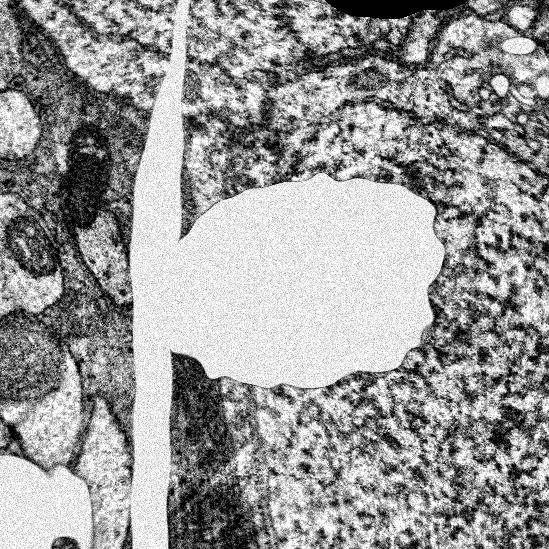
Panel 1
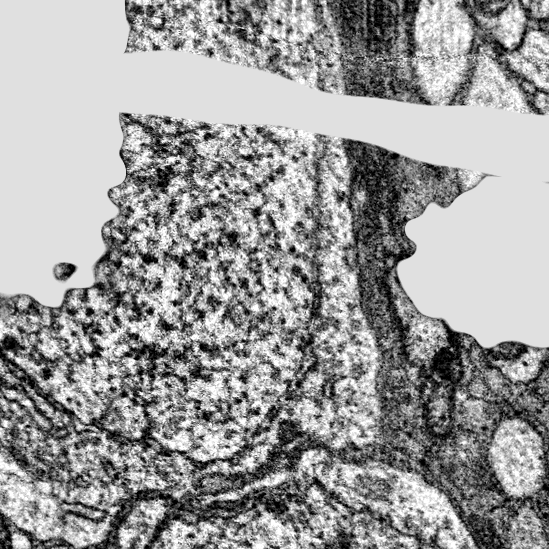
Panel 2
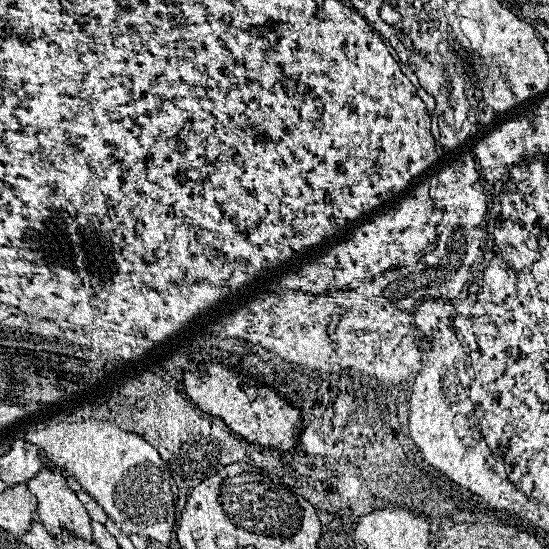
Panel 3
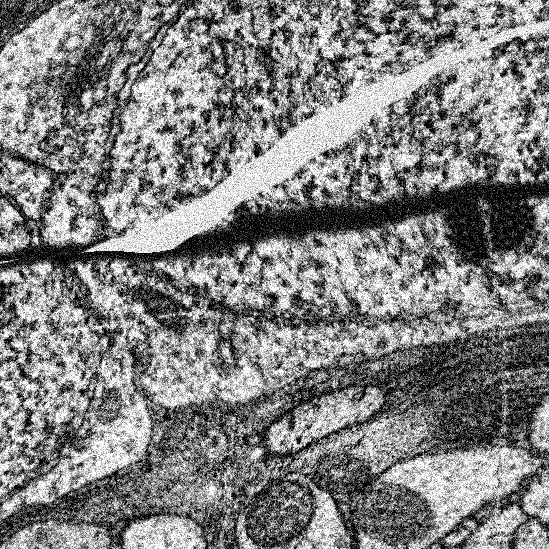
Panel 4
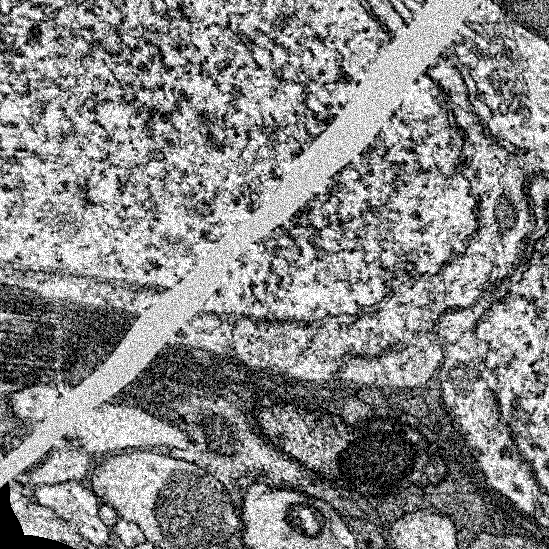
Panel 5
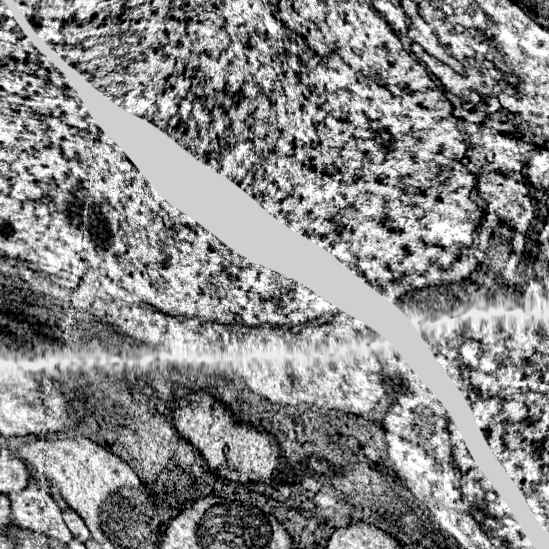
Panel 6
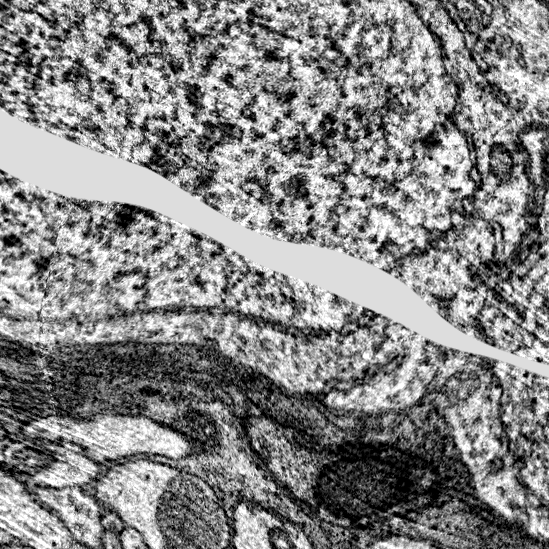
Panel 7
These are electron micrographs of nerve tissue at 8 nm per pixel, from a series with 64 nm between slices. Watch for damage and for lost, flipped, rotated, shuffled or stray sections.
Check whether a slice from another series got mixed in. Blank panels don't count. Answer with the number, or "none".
none

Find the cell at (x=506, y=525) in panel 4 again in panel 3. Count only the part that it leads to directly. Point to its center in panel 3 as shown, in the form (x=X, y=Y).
(x=57, y=504)

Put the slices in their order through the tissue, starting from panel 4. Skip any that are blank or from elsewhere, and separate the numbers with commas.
4, 3, 6, 2, 1, 5, 7

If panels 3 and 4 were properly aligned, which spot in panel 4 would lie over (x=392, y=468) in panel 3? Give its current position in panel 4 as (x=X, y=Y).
(x=162, y=472)

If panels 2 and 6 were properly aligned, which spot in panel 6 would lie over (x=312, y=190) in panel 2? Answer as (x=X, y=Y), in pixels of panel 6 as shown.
(x=162, y=304)

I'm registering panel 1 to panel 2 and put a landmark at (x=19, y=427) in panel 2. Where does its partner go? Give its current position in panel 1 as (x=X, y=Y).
(x=538, y=129)

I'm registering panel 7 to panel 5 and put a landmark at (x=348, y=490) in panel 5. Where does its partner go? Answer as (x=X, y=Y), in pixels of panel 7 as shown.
(x=314, y=514)

